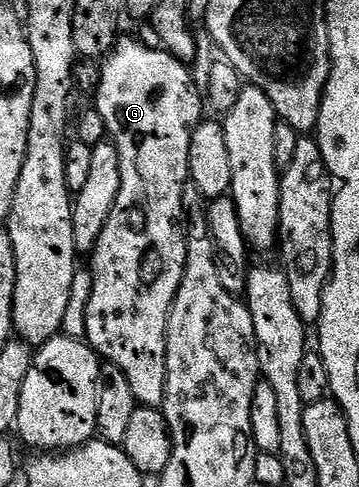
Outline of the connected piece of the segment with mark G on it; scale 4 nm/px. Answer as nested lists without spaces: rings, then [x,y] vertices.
[[[125,37],[118,38],[113,50],[109,52],[100,67],[101,80],[97,83],[95,110],[99,113],[99,117],[103,117],[103,125],[108,138],[117,144],[121,180],[119,181],[119,197],[115,197],[115,209],[111,209],[111,213],[107,217],[107,225],[103,225],[103,233],[99,233],[99,241],[93,246],[91,252],[93,260],[87,263],[87,269],[91,273],[93,284],[91,285],[91,301],[87,301],[87,329],[85,330],[84,342],[88,343],[96,355],[104,362],[123,369],[123,374],[131,385],[131,393],[135,393],[140,406],[161,409],[165,405],[165,386],[167,385],[167,321],[171,313],[171,305],[175,301],[175,293],[183,281],[185,262],[187,261],[187,245],[185,244],[187,231],[183,226],[181,198],[183,197],[183,189],[186,183],[190,182],[189,146],[191,145],[191,137],[189,132],[198,123],[202,122],[203,95],[198,84],[197,87],[193,84],[193,79],[189,76],[190,68],[188,66],[181,64],[174,55],[169,54],[164,49],[159,51],[147,49],[135,37],[129,37],[129,39],[125,39]]]

